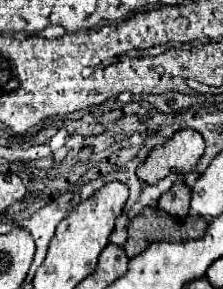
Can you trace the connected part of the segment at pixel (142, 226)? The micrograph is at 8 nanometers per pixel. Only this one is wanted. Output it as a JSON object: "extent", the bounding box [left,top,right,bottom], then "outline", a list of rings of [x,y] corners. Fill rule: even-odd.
{"extent":[124,208,206,258],"outline":[[[146,208],[128,226],[128,240],[124,250],[128,258],[144,252],[152,242],[184,242],[190,238],[202,238],[206,232],[204,218],[176,218],[160,208]]]}

